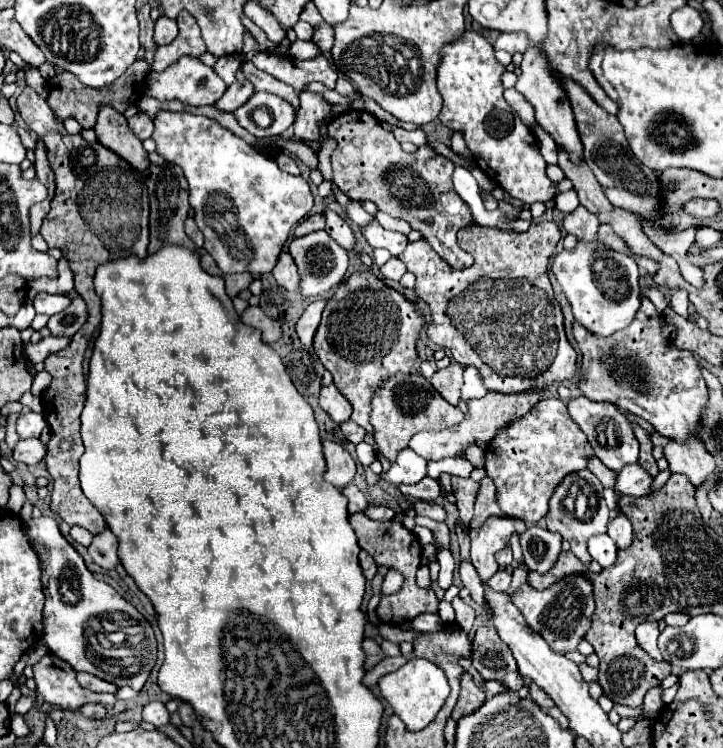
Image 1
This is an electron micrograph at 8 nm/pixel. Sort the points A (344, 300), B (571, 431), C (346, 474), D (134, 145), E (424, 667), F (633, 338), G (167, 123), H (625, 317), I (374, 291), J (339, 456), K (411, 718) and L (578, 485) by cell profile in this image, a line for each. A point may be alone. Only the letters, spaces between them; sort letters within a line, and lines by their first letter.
A I
B
C J
D
E K
F
G
H
L

